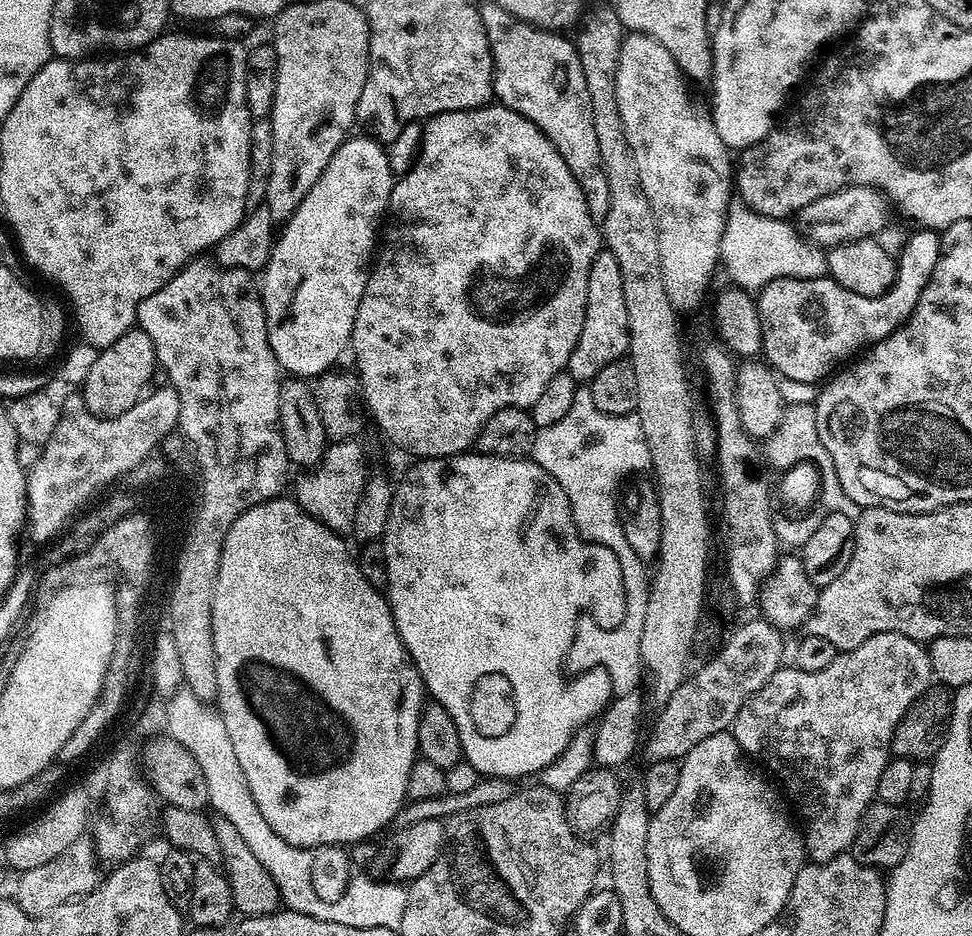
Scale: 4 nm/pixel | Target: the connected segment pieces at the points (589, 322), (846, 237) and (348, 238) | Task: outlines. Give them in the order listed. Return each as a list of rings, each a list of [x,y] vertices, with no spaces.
[[[602,250],[590,266],[590,282],[586,290],[586,318],[582,322],[582,334],[578,334],[578,346],[570,354],[567,371],[578,382],[591,382],[602,366],[623,360],[628,355],[628,319],[626,318],[626,294],[622,294],[622,270],[618,270],[618,258]]]
[[[856,184],[810,202],[810,206],[798,214],[798,224],[807,239],[827,250],[838,244],[879,237],[879,232],[888,224],[888,212],[890,213],[890,201],[883,192],[865,184]]]
[[[367,134],[359,135],[353,135],[338,146],[326,170],[322,170],[318,182],[314,182],[310,194],[302,198],[291,218],[283,221],[272,245],[268,265],[262,269],[264,281],[259,281],[258,291],[264,305],[270,350],[277,364],[292,378],[323,376],[349,347],[358,302],[362,302],[370,265],[378,248],[378,237],[386,220],[394,183],[389,149]]]

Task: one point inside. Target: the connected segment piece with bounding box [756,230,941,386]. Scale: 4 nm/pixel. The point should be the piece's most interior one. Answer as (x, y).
(808, 326)

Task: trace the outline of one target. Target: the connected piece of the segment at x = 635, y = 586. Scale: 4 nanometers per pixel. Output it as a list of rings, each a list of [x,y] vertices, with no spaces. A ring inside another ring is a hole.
[[[587,386],[577,387],[574,403],[569,412],[554,426],[536,429],[534,446],[530,453],[536,461],[562,490],[566,490],[566,498],[570,502],[570,510],[574,514],[576,528],[585,541],[598,546],[606,546],[606,550],[614,550],[618,562],[622,566],[624,593],[626,594],[626,618],[615,626],[605,626],[591,616],[581,615],[576,624],[576,633],[570,642],[567,667],[576,672],[588,672],[591,668],[604,668],[608,675],[607,683],[613,693],[635,692],[642,680],[640,663],[640,631],[646,614],[646,602],[650,587],[650,572],[645,561],[630,550],[630,542],[626,542],[626,534],[622,530],[618,497],[622,485],[629,478],[649,467],[648,447],[642,434],[640,420],[635,414],[615,416],[602,414],[598,406],[594,406],[594,398]]]

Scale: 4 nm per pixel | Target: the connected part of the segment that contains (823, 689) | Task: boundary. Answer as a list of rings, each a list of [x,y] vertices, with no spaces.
[[[887,632],[886,634],[874,634],[870,638],[866,638],[866,642],[862,642],[862,646],[858,646],[849,652],[837,654],[834,662],[830,662],[830,666],[826,666],[826,670],[807,672],[806,670],[798,670],[795,666],[780,667],[770,678],[770,682],[766,682],[766,686],[762,686],[762,690],[758,690],[749,698],[742,706],[742,710],[738,710],[730,729],[732,737],[738,742],[741,753],[765,752],[772,759],[772,764],[776,767],[781,782],[788,787],[788,792],[792,795],[792,800],[796,803],[801,818],[804,819],[802,835],[806,856],[809,861],[824,864],[827,860],[832,860],[836,856],[845,855],[851,849],[854,838],[858,834],[858,826],[862,822],[866,810],[876,800],[878,778],[885,766],[888,765],[894,730],[898,726],[902,714],[906,714],[906,710],[930,687],[933,680],[927,647],[921,641],[911,640],[897,632]]]

